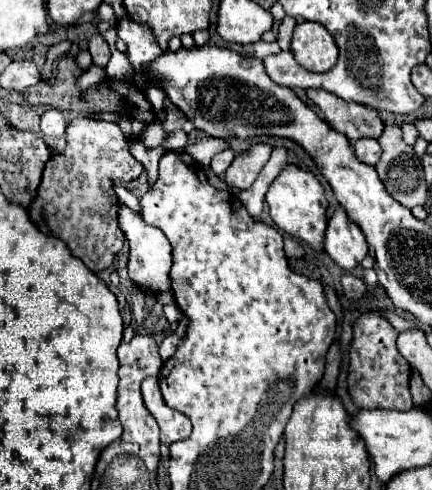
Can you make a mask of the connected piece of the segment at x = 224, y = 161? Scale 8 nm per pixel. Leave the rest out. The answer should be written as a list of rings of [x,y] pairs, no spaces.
[[[227,148],[227,150],[223,150],[223,152],[217,152],[217,154],[211,158],[211,170],[213,170],[219,178],[223,178],[223,174],[225,174],[225,170],[229,168],[229,164],[233,162],[233,158],[235,158],[235,152],[233,152],[231,148]]]

